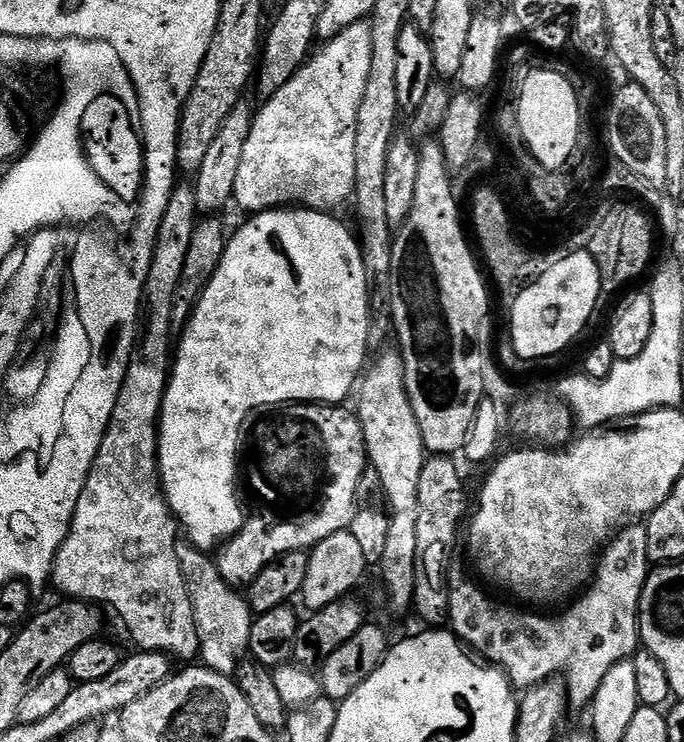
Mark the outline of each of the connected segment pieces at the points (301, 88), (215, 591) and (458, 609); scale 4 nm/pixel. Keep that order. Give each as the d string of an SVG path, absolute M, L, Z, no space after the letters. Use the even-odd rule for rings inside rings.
M364 22L355 24L323 47L253 115L233 196L235 205L248 214L281 206L331 213L353 195L354 134L366 78L370 78L372 29Z
M187 542L177 543L176 553L194 610L196 633L200 639L199 659L204 659L201 660L203 667L223 676L235 677L236 669L240 667L248 652L254 613L248 607L247 599L223 580L211 555Z
M633 522L627 528L621 528L608 541L598 557L598 563L590 583L583 589L579 599L565 607L569 608L561 616L539 616L536 612L523 612L520 608L499 604L498 601L491 600L474 581L467 580L462 573L453 571L448 577L450 628L456 639L467 645L477 657L485 656L485 658L480 658L487 661L489 665L499 668L507 676L513 689L534 688L556 678L559 672L564 672L565 678L568 679L568 684L566 683L567 703L571 707L573 704L576 708L587 709L591 700L596 696L598 686L602 686L602 678L606 678L608 671L619 660L635 656L641 647L638 623L640 595L649 571L646 527L640 522Z

